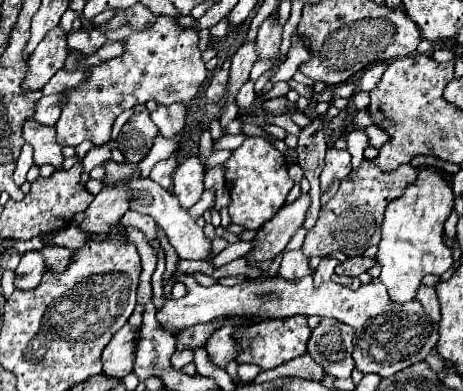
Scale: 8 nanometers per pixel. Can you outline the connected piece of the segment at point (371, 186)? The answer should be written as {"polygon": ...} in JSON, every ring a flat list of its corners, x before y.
{"polygon":[[369,159,361,163,361,167,341,181,337,195,321,209,315,227,307,233,303,241,303,255,309,257,325,257,333,251,341,251,345,255,363,255,369,245,377,245,381,239,381,221,383,211,389,201,397,199,403,193,403,187,413,183,417,171,411,165,401,165,393,173,383,173]]}

